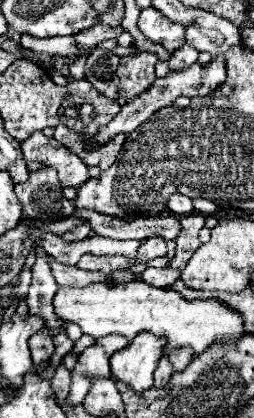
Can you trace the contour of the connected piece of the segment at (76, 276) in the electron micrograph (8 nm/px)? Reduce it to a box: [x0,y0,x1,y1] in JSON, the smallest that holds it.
[47,255,111,287]

